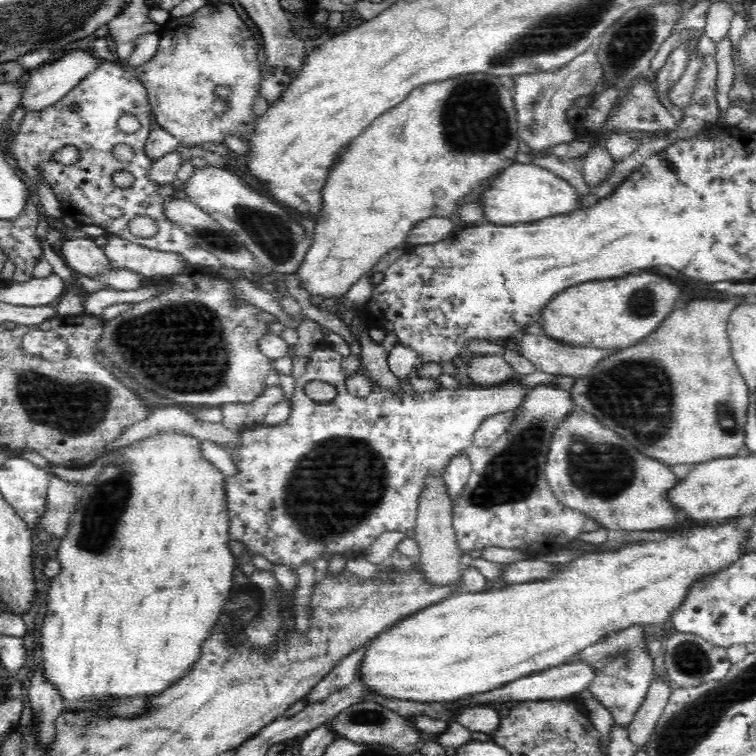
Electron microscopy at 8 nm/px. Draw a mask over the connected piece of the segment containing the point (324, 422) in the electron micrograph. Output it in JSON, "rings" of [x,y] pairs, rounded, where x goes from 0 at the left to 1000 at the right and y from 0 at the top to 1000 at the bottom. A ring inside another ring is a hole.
{"rings":[[[429,454],[421,456],[413,468],[410,468],[407,480],[405,481],[405,492],[392,503],[389,519],[385,532],[385,548],[378,558],[372,558],[366,562],[341,562],[332,567],[319,569],[313,591],[307,594],[307,608],[313,614],[315,627],[312,630],[300,630],[298,640],[298,660],[300,661],[304,693],[303,708],[304,714],[315,714],[323,718],[323,722],[332,733],[348,735],[360,746],[370,746],[370,749],[384,749],[384,751],[394,751],[398,746],[406,742],[423,741],[433,734],[440,733],[471,733],[479,735],[481,728],[492,722],[492,718],[505,706],[513,701],[529,701],[536,704],[538,701],[549,701],[550,685],[553,677],[553,659],[558,651],[561,635],[563,635],[569,624],[583,624],[591,619],[593,608],[598,608],[598,603],[606,603],[608,598],[619,595],[626,590],[624,577],[639,554],[648,550],[671,545],[672,542],[681,542],[688,538],[694,526],[700,524],[701,519],[693,516],[688,508],[646,508],[646,513],[638,513],[638,508],[627,508],[627,513],[608,513],[608,516],[585,515],[579,521],[516,521],[521,515],[511,515],[511,512],[500,508],[499,503],[493,503],[493,497],[485,497],[481,491],[472,489],[471,496],[481,496],[492,507],[492,516],[487,524],[481,526],[471,526],[458,516],[458,503],[460,496],[455,496],[452,491],[452,474],[447,466],[442,466],[435,458]],[[417,503],[439,508],[446,516],[446,524],[442,529],[434,532],[415,532],[410,529],[405,520],[402,520],[402,511]]]}

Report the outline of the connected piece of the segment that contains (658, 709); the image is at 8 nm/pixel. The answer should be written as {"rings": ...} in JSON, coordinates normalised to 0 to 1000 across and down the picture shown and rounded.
{"rings":[[[881,894],[880,897],[864,896],[847,939],[841,942],[839,952],[829,960],[831,976],[841,987],[848,988],[857,981],[857,976],[876,944],[877,935],[886,923],[890,906],[881,899],[884,899]]]}

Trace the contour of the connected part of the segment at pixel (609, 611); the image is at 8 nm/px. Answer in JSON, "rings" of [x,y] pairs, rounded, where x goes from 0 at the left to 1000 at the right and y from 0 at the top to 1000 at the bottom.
{"rings":[[[974,687],[946,696],[901,698],[864,709],[861,716],[829,718],[817,728],[771,729],[772,733],[742,746],[743,757],[733,759],[728,767],[599,786],[587,796],[540,813],[487,847],[472,885],[476,885],[476,894],[511,923],[590,930],[590,926],[606,927],[632,915],[646,915],[684,897],[747,878],[749,873],[759,870],[759,865],[796,845],[804,835],[823,833],[839,825],[877,825],[903,796],[909,778],[934,755],[956,754],[979,741],[978,728],[987,701],[976,696]]]}

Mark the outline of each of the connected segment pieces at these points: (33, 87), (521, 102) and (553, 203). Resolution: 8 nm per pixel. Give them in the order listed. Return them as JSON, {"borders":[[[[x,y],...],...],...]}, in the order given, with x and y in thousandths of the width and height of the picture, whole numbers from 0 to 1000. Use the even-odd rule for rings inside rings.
{"borders":[[[[98,65],[69,83],[54,86],[37,103],[26,140],[33,140],[36,148],[40,148],[56,146],[58,142],[77,135],[98,114],[103,114],[106,104],[114,103],[114,98],[126,93],[134,83],[135,79],[124,75],[122,70],[111,65]]],[[[790,60],[783,61],[780,66],[772,67],[747,85],[731,93],[720,95],[704,95],[704,98],[685,98],[680,99],[680,119],[679,134],[683,142],[684,165],[687,169],[687,184],[693,187],[702,198],[708,202],[717,200],[721,196],[731,194],[739,190],[753,190],[761,184],[766,183],[765,169],[762,164],[753,160],[749,153],[750,146],[759,142],[759,132],[767,127],[776,127],[783,123],[786,114],[796,103],[796,91],[794,90],[790,77],[787,77],[787,63]]],[[[673,214],[672,222],[651,235],[651,243],[638,257],[643,291],[653,296],[684,296],[717,291],[762,278],[767,270],[766,254],[757,243],[728,225],[706,218]]]]}

